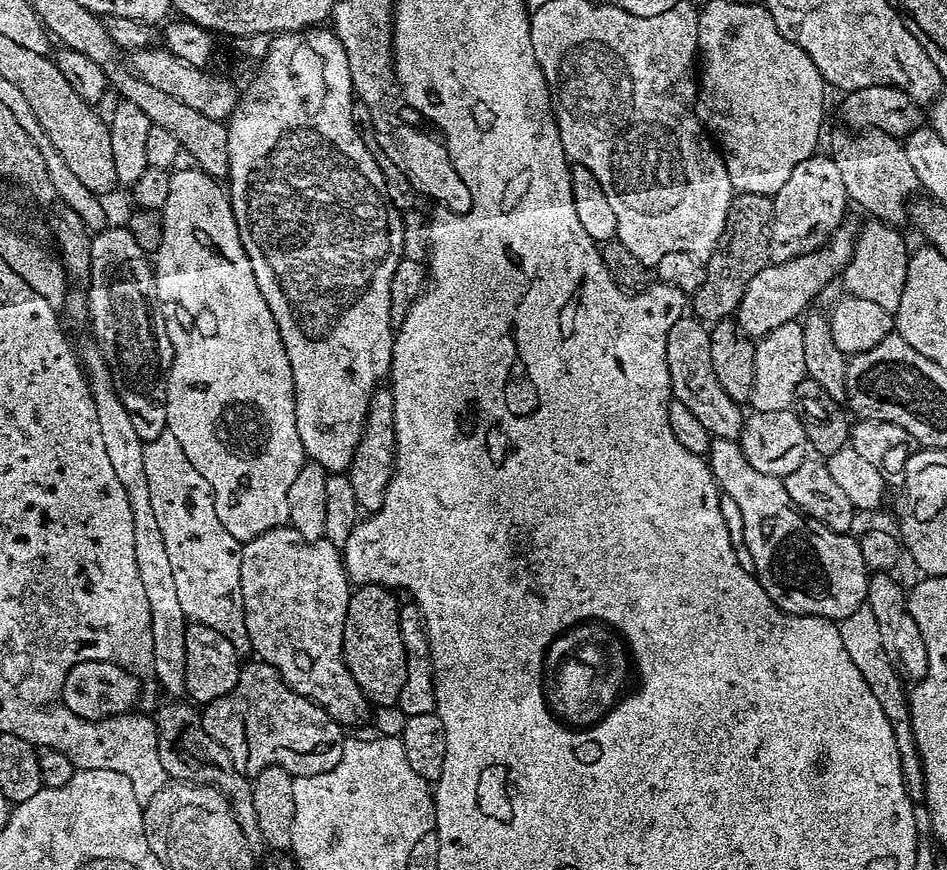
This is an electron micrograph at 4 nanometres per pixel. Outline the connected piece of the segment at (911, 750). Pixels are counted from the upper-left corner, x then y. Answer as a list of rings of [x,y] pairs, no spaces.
[[[865,602],[847,615],[837,625],[842,644],[846,654],[853,659],[854,666],[858,667],[859,673],[865,679],[866,684],[873,691],[874,698],[881,703],[886,718],[890,720],[891,729],[894,730],[895,741],[898,747],[899,761],[902,765],[904,785],[907,787],[908,796],[914,802],[923,801],[925,796],[925,772],[922,770],[921,756],[918,754],[917,743],[914,742],[913,724],[910,722],[909,702],[906,686],[899,669],[893,663],[886,648],[882,643],[882,634],[879,633],[878,622],[875,621],[874,612]]]

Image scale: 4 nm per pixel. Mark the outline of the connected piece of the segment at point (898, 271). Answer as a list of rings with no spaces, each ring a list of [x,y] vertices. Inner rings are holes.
[[[875,218],[867,222],[868,224],[857,233],[851,262],[841,273],[840,283],[842,282],[843,291],[847,295],[877,302],[882,309],[893,313],[905,290],[910,248],[907,248],[893,225],[884,224]]]

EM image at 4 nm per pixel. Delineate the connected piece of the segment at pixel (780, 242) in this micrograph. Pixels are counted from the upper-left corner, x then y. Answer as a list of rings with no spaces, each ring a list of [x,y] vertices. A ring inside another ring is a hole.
[[[813,154],[810,158],[806,158],[806,162],[798,162],[798,166],[790,170],[790,178],[786,178],[782,190],[778,190],[772,197],[772,233],[768,239],[769,261],[781,264],[807,252],[816,252],[824,247],[837,228],[845,223],[844,211],[850,208],[846,185],[842,183],[838,166],[834,166],[831,155],[820,155]]]

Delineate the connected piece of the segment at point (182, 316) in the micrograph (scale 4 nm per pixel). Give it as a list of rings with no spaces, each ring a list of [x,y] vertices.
[[[198,166],[191,167],[177,167],[170,175],[170,194],[166,194],[166,202],[162,209],[164,221],[160,224],[160,245],[156,248],[156,260],[154,256],[156,299],[159,301],[160,313],[172,347],[172,368],[168,371],[166,390],[167,431],[172,432],[174,438],[178,438],[178,446],[182,446],[186,458],[190,458],[190,466],[194,466],[194,470],[198,470],[198,474],[202,474],[202,478],[210,482],[214,494],[214,510],[218,510],[218,522],[222,522],[222,526],[226,526],[226,530],[230,530],[230,534],[234,534],[236,540],[243,542],[252,540],[266,530],[282,528],[288,524],[290,485],[293,484],[294,478],[298,478],[298,470],[302,470],[306,457],[302,438],[298,438],[296,395],[290,358],[286,358],[286,346],[282,342],[282,334],[278,334],[274,314],[270,314],[270,306],[266,306],[266,298],[262,298],[258,282],[254,282],[254,270],[250,266],[250,258],[242,246],[242,238],[234,222],[232,201],[225,185],[217,177],[208,176]]]

